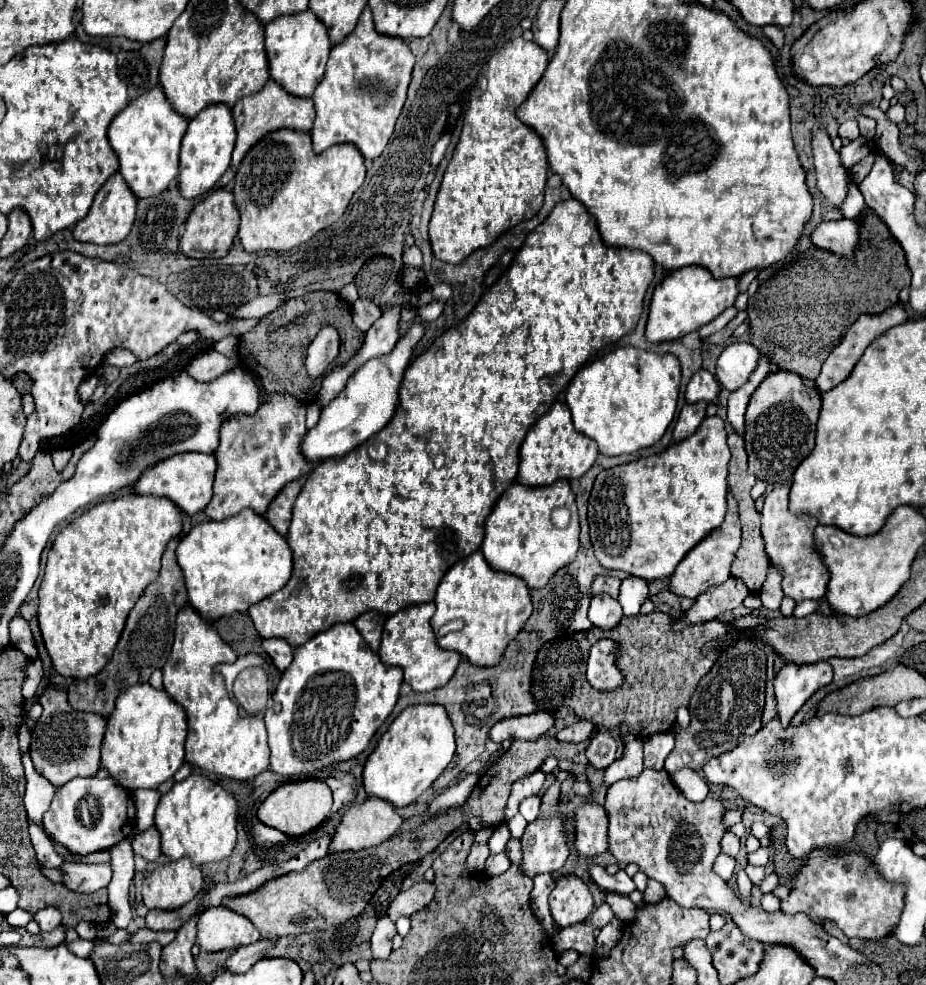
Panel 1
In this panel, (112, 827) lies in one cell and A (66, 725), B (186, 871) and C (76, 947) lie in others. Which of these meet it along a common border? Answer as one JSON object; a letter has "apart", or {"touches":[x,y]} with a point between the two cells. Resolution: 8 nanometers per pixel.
{"A":{"touches":[75,778]},"B":"apart","C":"apart"}

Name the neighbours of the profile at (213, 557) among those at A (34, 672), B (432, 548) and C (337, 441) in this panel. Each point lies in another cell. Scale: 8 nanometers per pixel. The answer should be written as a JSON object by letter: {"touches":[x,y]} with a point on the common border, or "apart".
{"A":"apart","B":{"touches":[288,578]},"C":"apart"}

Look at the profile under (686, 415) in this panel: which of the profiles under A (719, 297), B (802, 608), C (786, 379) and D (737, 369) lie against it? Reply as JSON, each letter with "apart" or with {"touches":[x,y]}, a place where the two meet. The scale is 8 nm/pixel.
{"A":"apart","B":"apart","C":"apart","D":"apart"}

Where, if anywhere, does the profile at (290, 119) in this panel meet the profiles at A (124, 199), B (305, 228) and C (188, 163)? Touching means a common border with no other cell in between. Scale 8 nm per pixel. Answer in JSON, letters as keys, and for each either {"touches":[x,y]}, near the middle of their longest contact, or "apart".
{"A":"apart","B":{"touches":[265,135]},"C":{"touches":[236,135]}}

